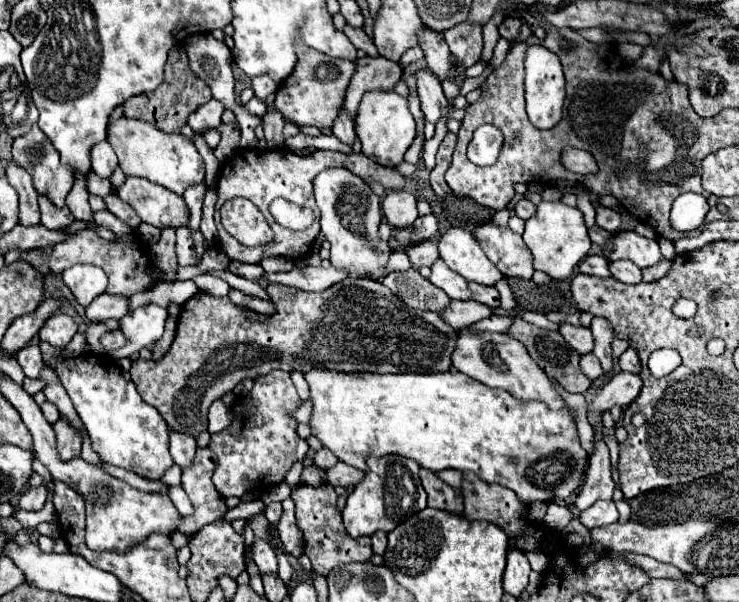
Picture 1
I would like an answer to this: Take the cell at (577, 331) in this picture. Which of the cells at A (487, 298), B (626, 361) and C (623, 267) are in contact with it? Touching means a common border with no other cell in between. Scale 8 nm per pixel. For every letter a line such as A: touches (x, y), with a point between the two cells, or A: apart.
A: apart
B: apart
C: apart

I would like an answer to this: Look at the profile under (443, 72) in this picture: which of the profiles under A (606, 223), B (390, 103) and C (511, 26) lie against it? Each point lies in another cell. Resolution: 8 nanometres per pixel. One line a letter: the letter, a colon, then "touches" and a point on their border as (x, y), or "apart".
A: apart
B: apart
C: apart

